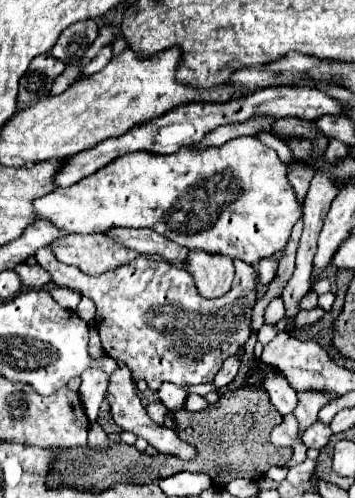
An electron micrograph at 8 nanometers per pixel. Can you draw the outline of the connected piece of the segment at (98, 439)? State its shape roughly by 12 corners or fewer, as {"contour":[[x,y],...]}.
{"contour":[[97,422],[89,426],[89,444],[107,446],[107,434]]}

